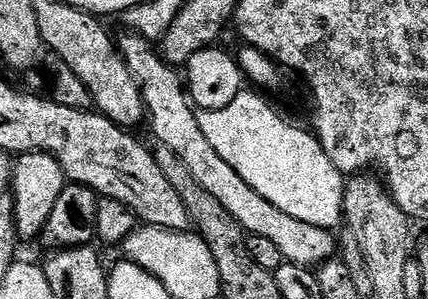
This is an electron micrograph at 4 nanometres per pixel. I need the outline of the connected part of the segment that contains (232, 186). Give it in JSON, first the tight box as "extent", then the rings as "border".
{"extent":[117,32,335,268],"border":[[[133,32],[123,35],[117,39],[118,50],[128,64],[128,72],[132,72],[142,89],[148,123],[156,141],[164,144],[164,148],[172,148],[172,152],[188,164],[188,172],[192,172],[193,178],[231,214],[232,220],[241,224],[247,235],[266,237],[280,248],[283,259],[292,264],[317,268],[323,262],[331,261],[335,257],[335,235],[312,224],[304,224],[304,220],[296,220],[296,216],[288,216],[288,212],[280,212],[276,204],[268,204],[260,192],[248,188],[248,184],[240,180],[240,172],[236,172],[236,168],[208,144],[208,136],[204,136],[200,124],[196,124],[195,107],[188,97],[183,75],[162,57],[155,43]]]}

